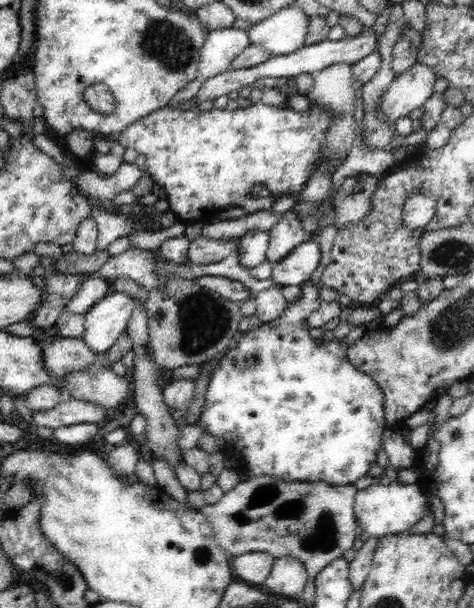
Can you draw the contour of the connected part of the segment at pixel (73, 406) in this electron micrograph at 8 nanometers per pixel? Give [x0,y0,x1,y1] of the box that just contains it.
[32,397,108,428]

